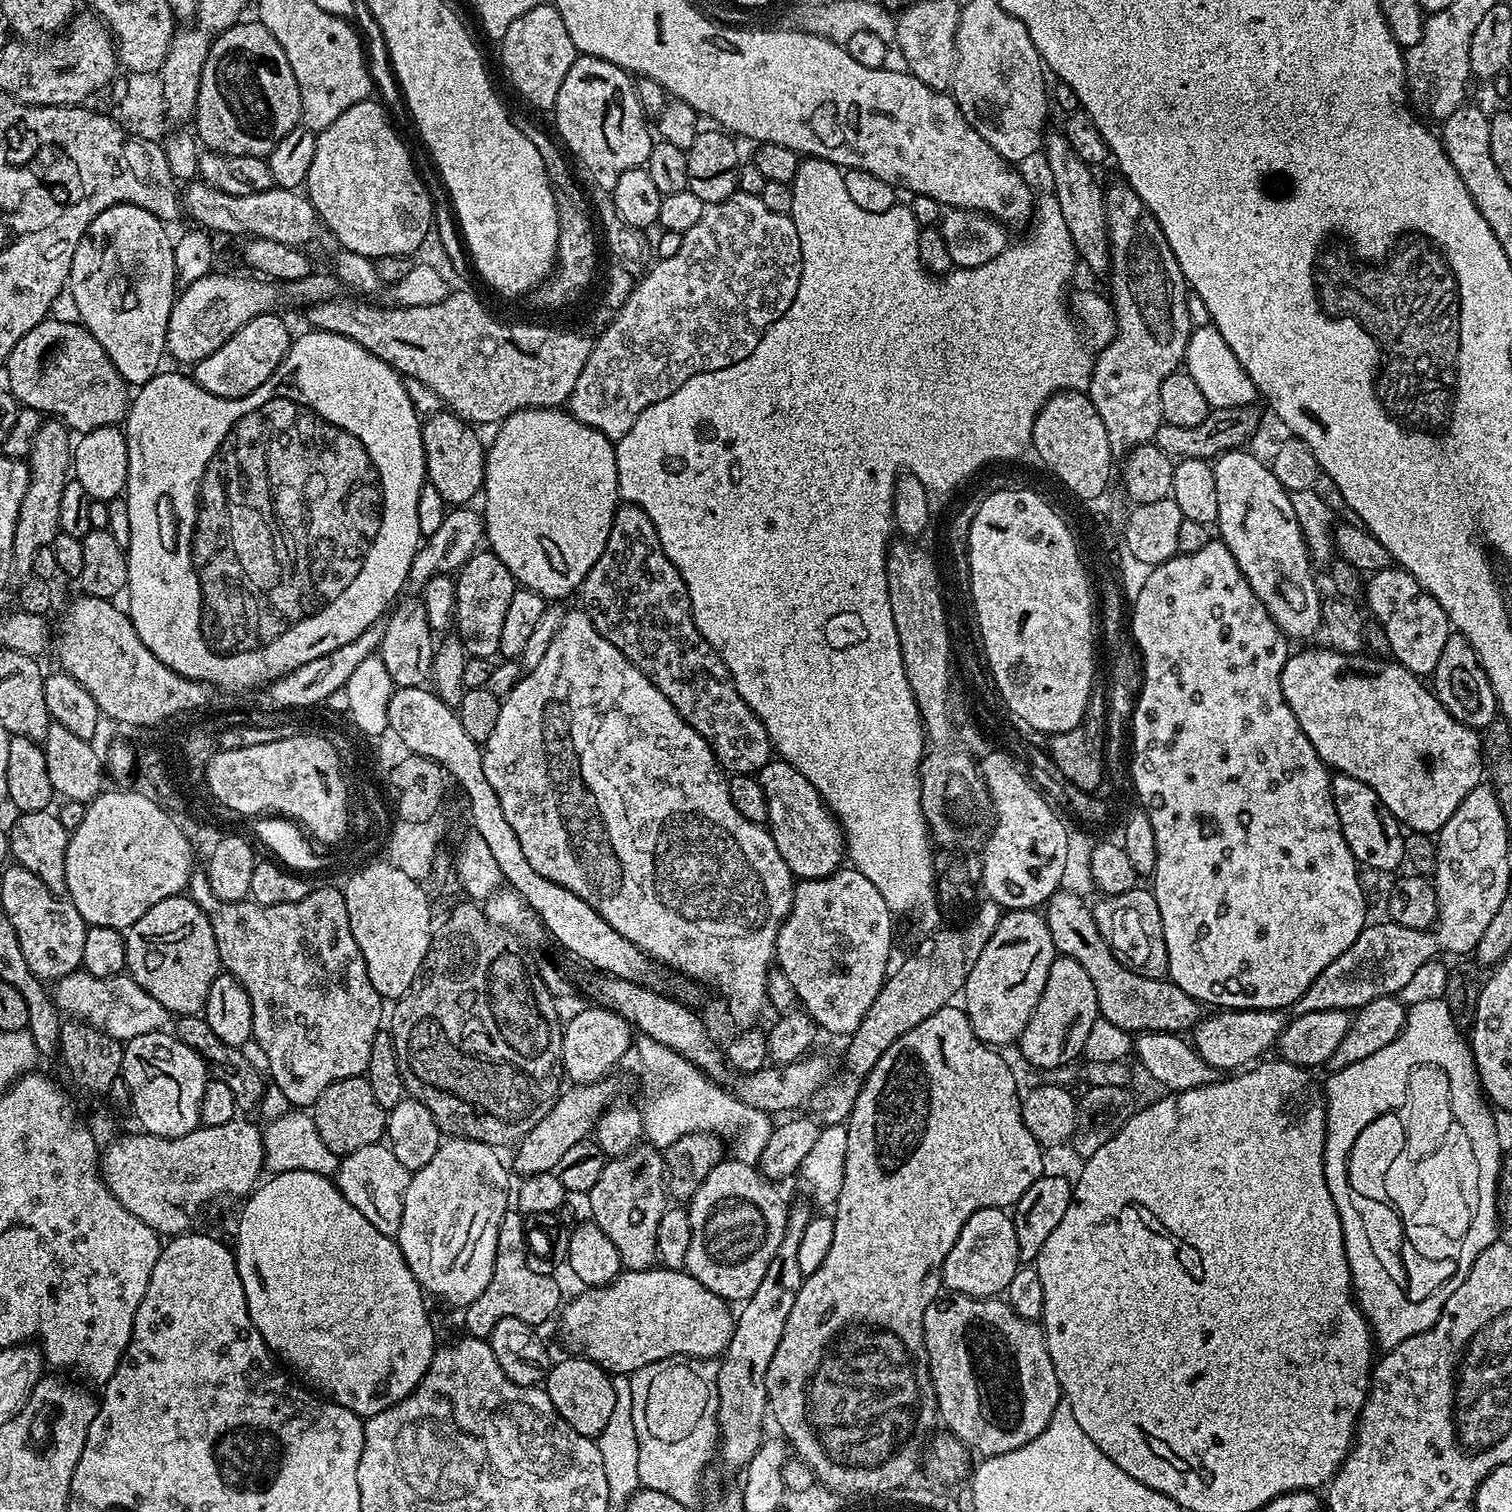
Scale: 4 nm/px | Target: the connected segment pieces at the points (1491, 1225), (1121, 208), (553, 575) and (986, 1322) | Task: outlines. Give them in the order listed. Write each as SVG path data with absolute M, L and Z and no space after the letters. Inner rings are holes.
M1444 999L1414 1002L1407 1005L1404 1014L1404 1029L1390 1046L1382 1046L1370 1058L1362 1058L1362 1062L1354 1062L1354 1066L1346 1066L1342 1070L1332 1072L1328 1081L1323 1081L1324 1109L1326 1110L1326 1142L1324 1143L1324 1173L1326 1186L1330 1186L1330 1198L1334 1198L1334 1206L1342 1222L1342 1238L1346 1246L1346 1262L1352 1275L1352 1295L1360 1312L1368 1319L1368 1327L1381 1349L1387 1350L1398 1346L1398 1342L1406 1342L1414 1334L1422 1334L1438 1322L1442 1314L1442 1306L1446 1306L1446 1298L1466 1282L1466 1274L1470 1274L1470 1266L1486 1250L1486 1246L1497 1243L1501 1239L1502 1221L1498 1209L1498 1182L1504 1155L1504 1145L1500 1140L1500 1132L1492 1114L1493 1109L1486 1103L1480 1087L1480 1077L1476 1075L1476 1060L1472 1057L1469 1041L1456 1029L1458 1020L1447 1006ZM1419 1064L1429 1064L1432 1068L1441 1068L1445 1072L1446 1083L1452 1097L1454 1118L1470 1141L1474 1153L1474 1162L1478 1167L1478 1178L1486 1182L1486 1194L1480 1197L1480 1209L1470 1218L1470 1230L1466 1230L1466 1238L1462 1240L1462 1250L1455 1261L1460 1266L1451 1284L1444 1284L1444 1289L1435 1292L1424 1304L1413 1304L1405 1300L1397 1292L1395 1285L1385 1275L1384 1269L1370 1253L1367 1236L1364 1236L1360 1216L1348 1200L1348 1156L1354 1142L1361 1133L1364 1124L1376 1116L1376 1112L1384 1112L1384 1108L1392 1108L1392 1104L1400 1104L1400 1092L1410 1087L1408 1075L1412 1068Z
M1127 182L1119 183L1112 189L1109 187L1104 194L1112 259L1110 299L1116 312L1117 330L1113 340L1099 349L1095 357L1092 380L1087 386L1086 394L1094 402L1094 410L1098 410L1102 426L1106 426L1106 438L1110 442L1113 457L1123 458L1138 446L1155 441L1156 431L1160 429L1164 419L1162 402L1158 402L1158 390L1162 382L1166 382L1168 375L1183 365L1187 343L1190 342L1194 327L1187 310L1190 289L1178 266L1178 258L1174 258L1174 250L1170 250L1170 242L1166 242L1158 222L1142 202L1142 198L1138 198L1138 194Z
M523 408L500 421L495 432L496 437L493 438L492 445L490 443L487 445L484 457L482 496L485 500L482 515L484 517L484 535L487 547L500 559L502 566L506 566L506 570L510 570L510 574L516 579L520 588L528 588L531 592L536 592L544 597L545 601L548 602L563 601L563 596L568 596L571 592L573 595L583 584L586 574L590 574L594 562L598 562L598 558L610 538L614 514L620 500L615 443L608 440L606 434L602 434L597 428L591 428L580 423L572 417L571 412L560 408Z
M960 1292L937 1298L933 1304L926 1306L924 1345L928 1355L928 1373L932 1376L932 1389L936 1395L936 1410L939 1419L942 1421L942 1424L944 1420L945 1426L948 1427L945 1429L951 1435L968 1445L973 1453L980 1452L979 1455L981 1457L1006 1454L1010 1450L1018 1450L1018 1446L1026 1446L1026 1442L1034 1442L1034 1438L1038 1438L1038 1434L1042 1434L1042 1430L1046 1430L1054 1410L1062 1402L1058 1374L1054 1374L1054 1362L1050 1362L1050 1350L1046 1350L1046 1338L1044 1337L1043 1327L1035 1320L1022 1318L1008 1305L1007 1299L963 1296Z

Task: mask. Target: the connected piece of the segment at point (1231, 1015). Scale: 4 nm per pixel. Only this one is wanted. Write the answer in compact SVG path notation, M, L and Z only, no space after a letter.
M1238 1008L1235 1010L1216 1010L1213 1013L1213 1016L1205 1015L1196 1025L1194 1047L1196 1053L1207 1064L1221 1070L1227 1070L1227 1068L1232 1068L1228 1070L1243 1069L1268 1054L1263 1054L1263 1052L1268 1052L1271 1048L1273 1051L1277 1047L1286 1023L1283 1011L1270 1008Z

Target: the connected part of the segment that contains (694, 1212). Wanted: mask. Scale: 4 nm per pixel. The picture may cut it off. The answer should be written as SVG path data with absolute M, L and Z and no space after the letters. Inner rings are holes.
M725 1158L706 1174L702 1186L687 1201L686 1207L690 1218L690 1251L686 1254L686 1270L695 1280L702 1282L706 1290L718 1294L729 1302L749 1300L758 1290L758 1285L766 1275L766 1266L782 1242L782 1234L788 1229L789 1205L784 1204L784 1196L777 1185L761 1175L759 1167Z

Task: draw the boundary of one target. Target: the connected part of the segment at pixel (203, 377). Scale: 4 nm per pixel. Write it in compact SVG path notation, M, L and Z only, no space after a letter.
M267 312L242 326L230 339L222 342L214 354L206 354L194 365L194 379L210 394L218 398L237 400L249 396L284 361L288 348L292 345L293 333L288 333L288 324L276 312Z

